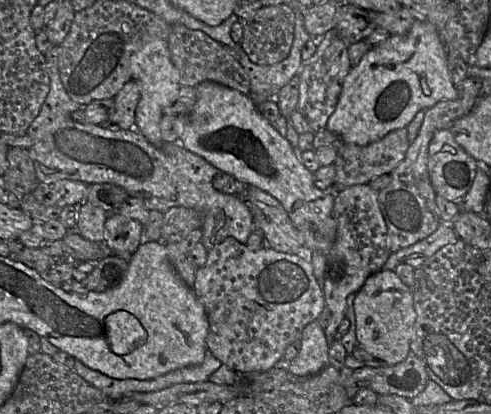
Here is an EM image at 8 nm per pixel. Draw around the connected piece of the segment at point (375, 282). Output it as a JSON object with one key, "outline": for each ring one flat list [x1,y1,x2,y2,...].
{"outline":[[381,269,368,277,353,305,358,346,389,366,401,363,411,354,416,322,413,294,394,271]]}

